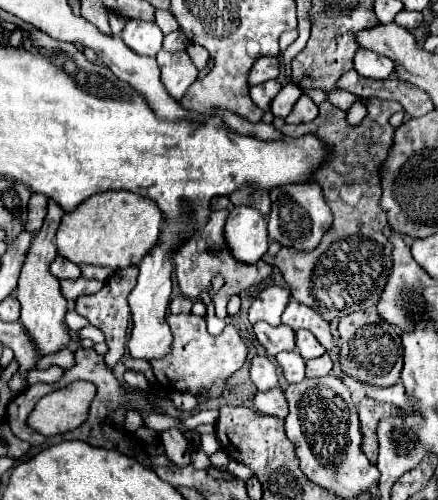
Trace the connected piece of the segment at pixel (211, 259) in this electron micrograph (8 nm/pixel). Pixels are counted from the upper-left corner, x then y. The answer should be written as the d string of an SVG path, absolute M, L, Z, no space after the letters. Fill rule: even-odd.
M211 208L207 224L201 228L203 232L201 230L191 232L187 236L187 240L183 240L181 246L177 248L177 252L173 254L175 276L177 276L177 282L179 282L181 294L187 296L189 300L197 300L201 296L201 292L207 292L219 318L227 318L227 302L229 302L231 296L241 294L243 290L261 284L263 280L267 280L273 274L273 266L269 266L263 260L259 260L255 264L245 264L245 262L235 260L235 256L231 254L231 250L225 242L225 234L223 234L227 216L229 216L229 210L213 210ZM215 276L223 276L223 280L225 280L221 290L215 290L213 284L211 284Z

